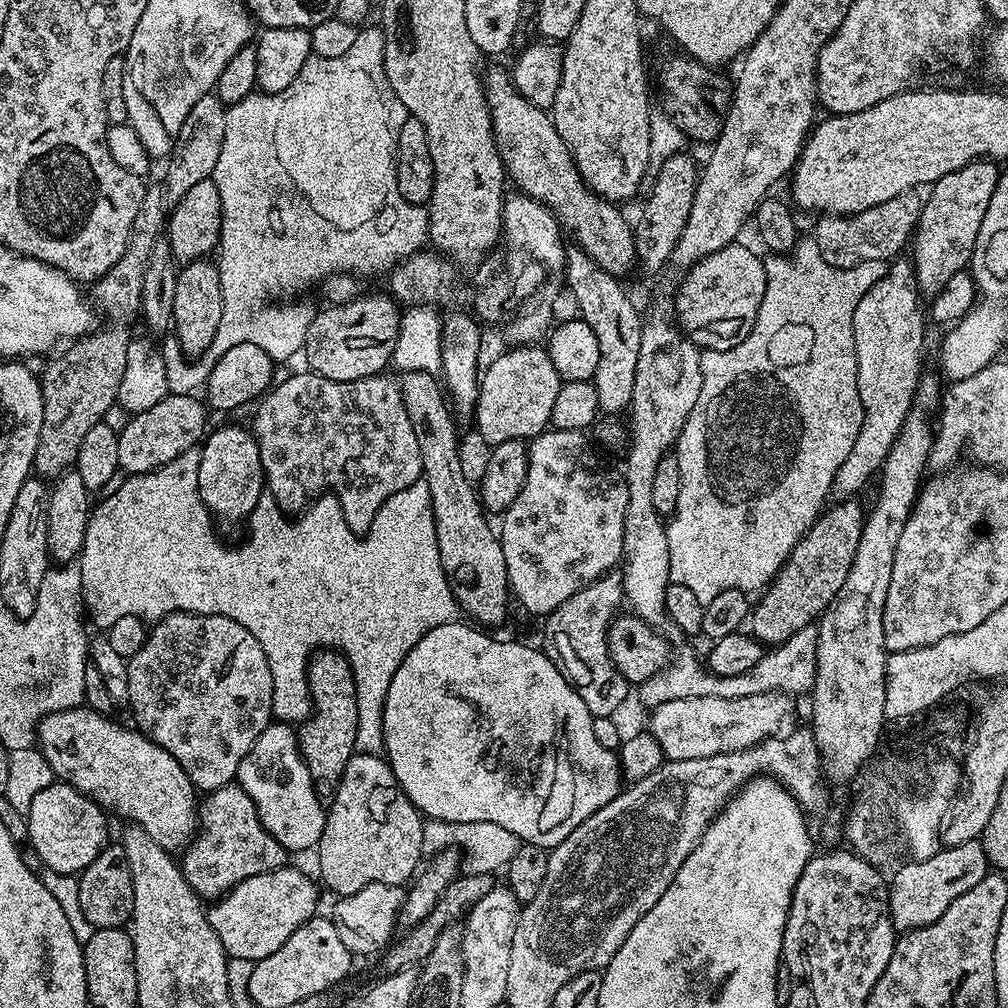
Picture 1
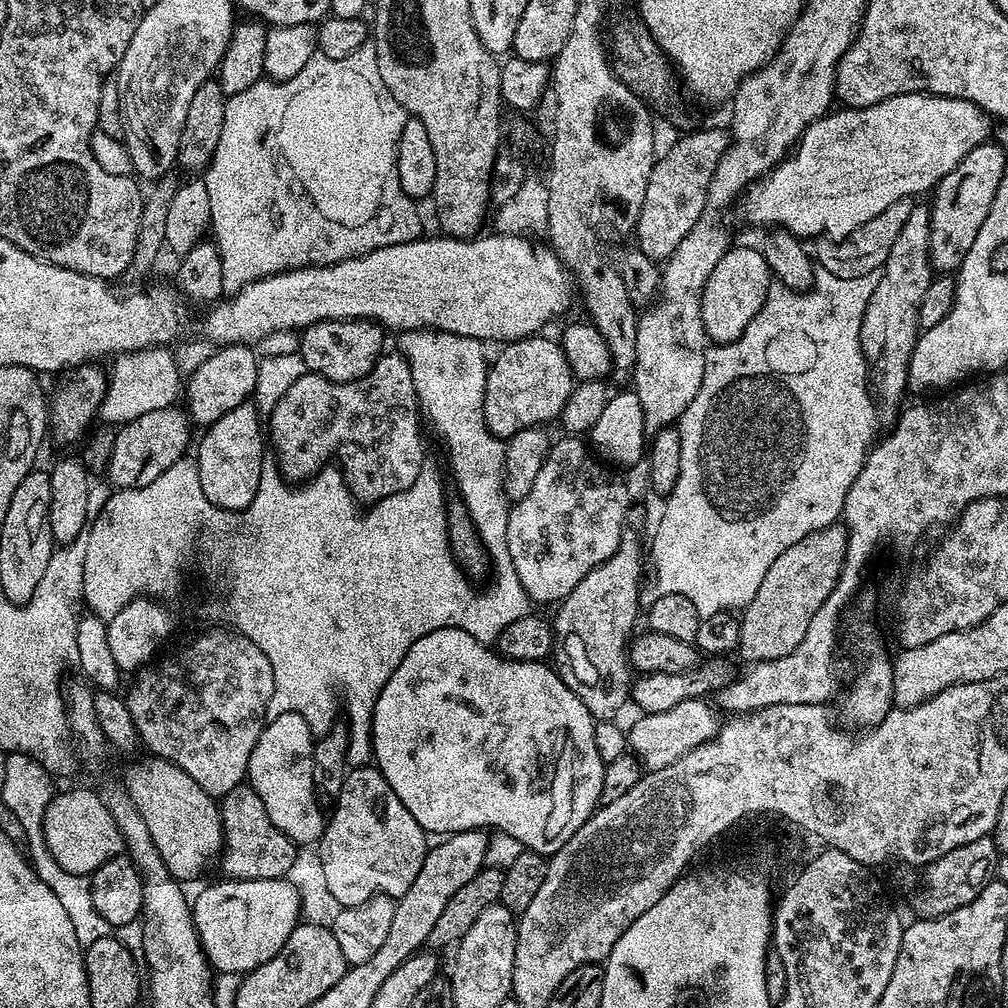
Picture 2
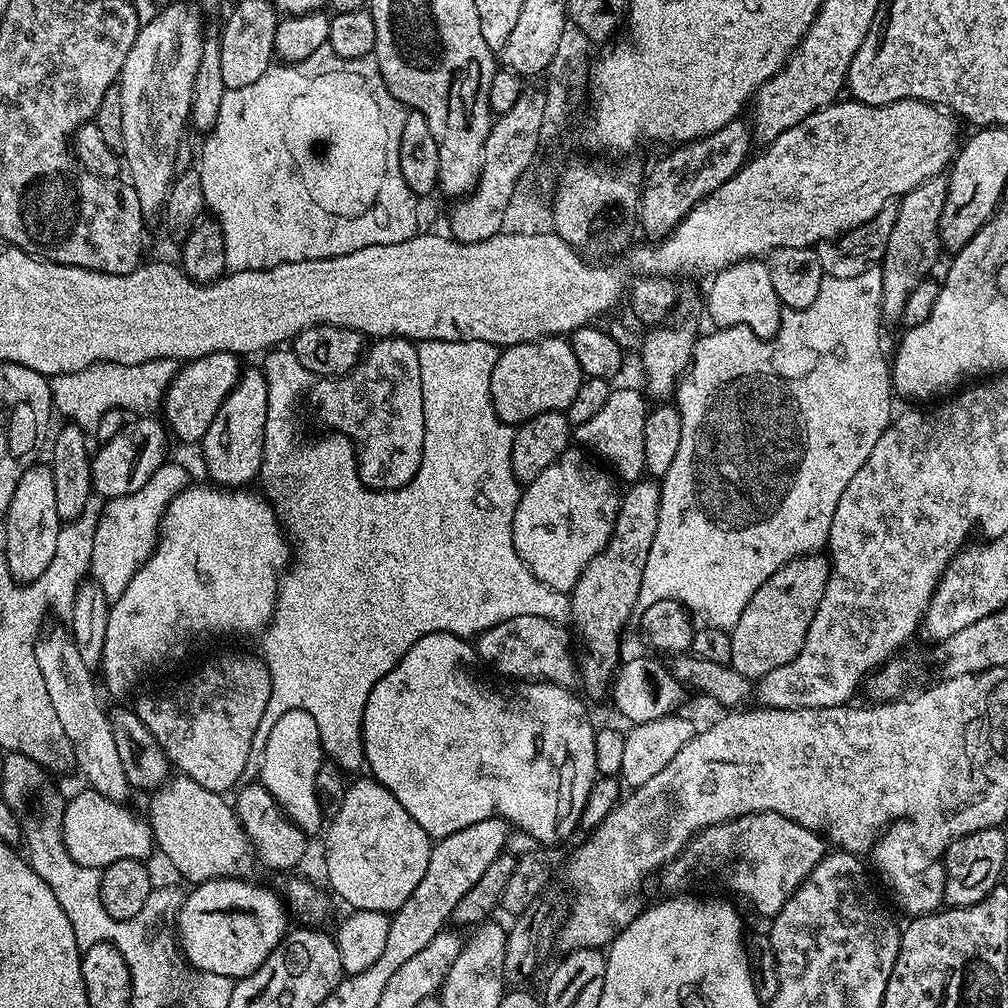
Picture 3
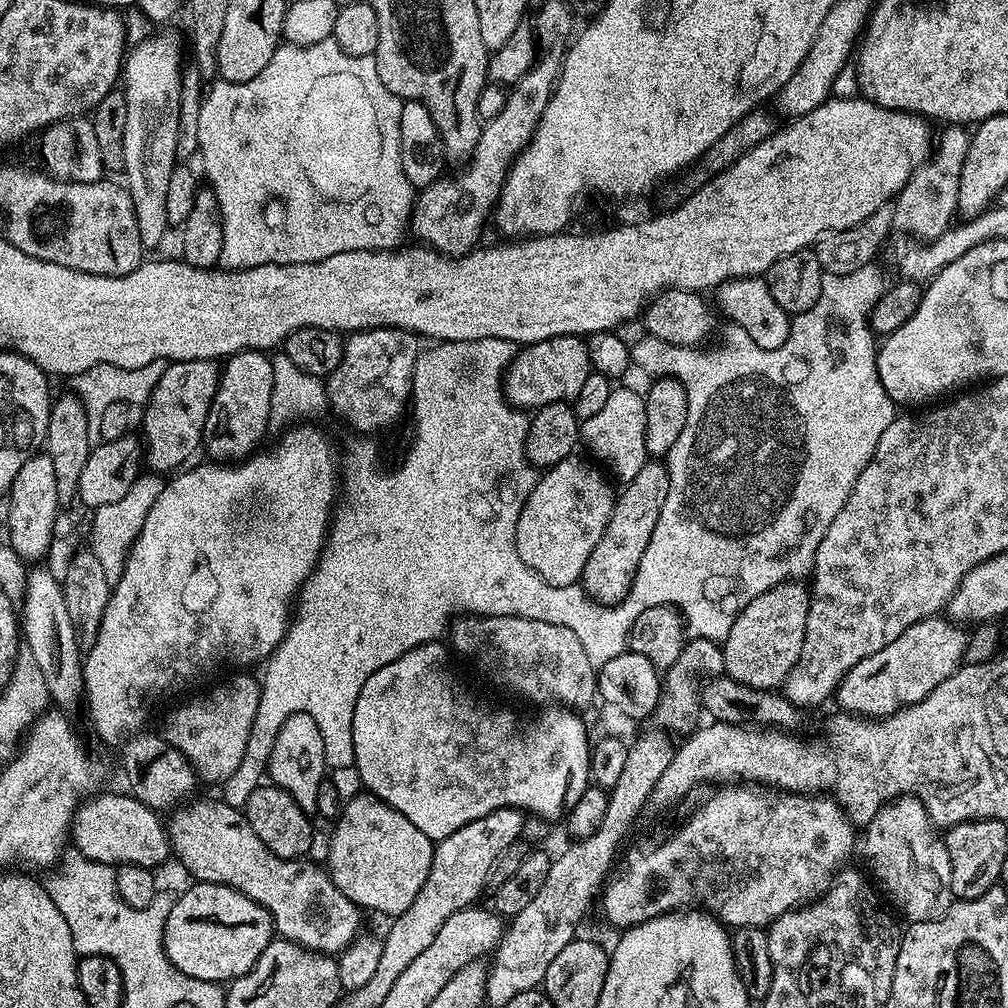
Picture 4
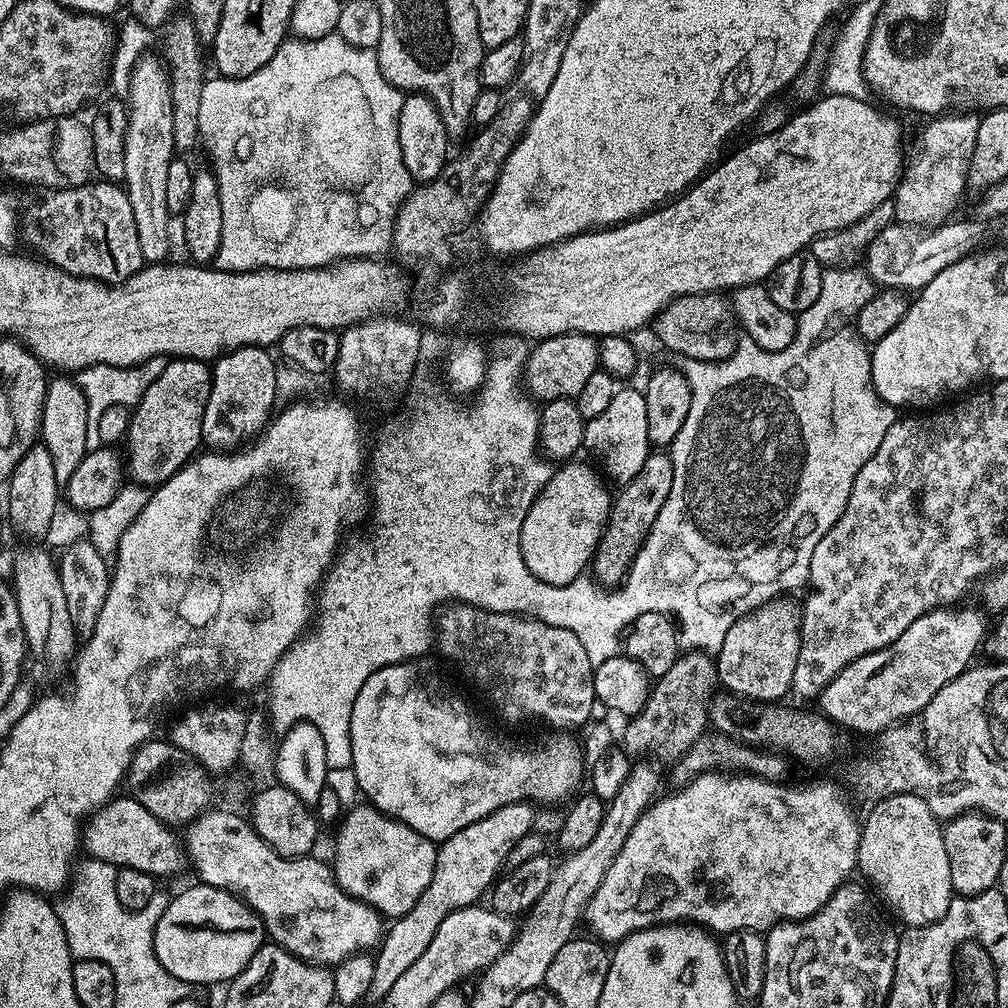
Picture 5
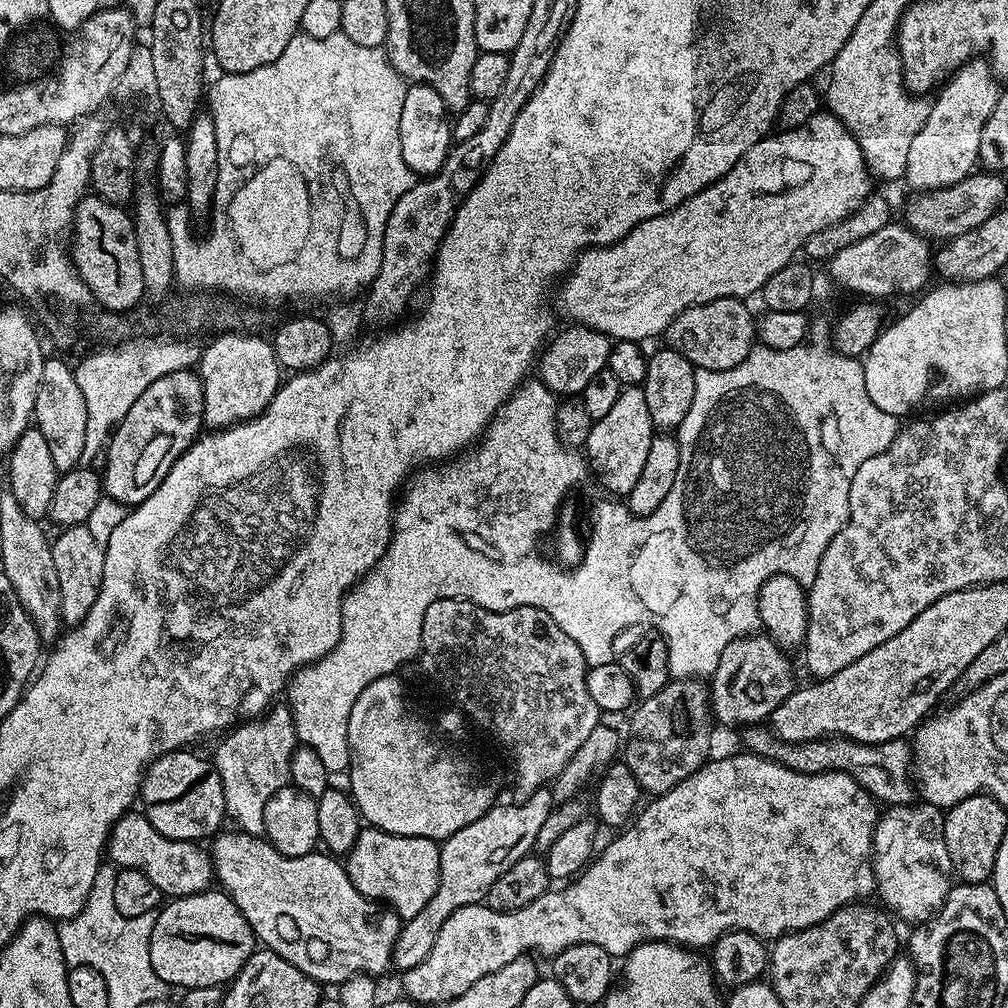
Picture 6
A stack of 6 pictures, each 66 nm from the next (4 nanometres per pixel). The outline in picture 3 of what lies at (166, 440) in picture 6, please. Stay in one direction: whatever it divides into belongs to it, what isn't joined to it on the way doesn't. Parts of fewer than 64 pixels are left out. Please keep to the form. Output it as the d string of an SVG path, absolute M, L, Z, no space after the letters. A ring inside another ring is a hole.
M211 352L197 360L187 361L177 371L176 376L169 384L169 388L165 392L164 401L162 403L162 419L171 435L176 436L184 444L199 445L203 441L206 430L210 430L210 422L214 422L214 414L218 414L218 410L222 406L222 402L230 394L230 390L240 380L242 364L239 364L237 353L234 352Z

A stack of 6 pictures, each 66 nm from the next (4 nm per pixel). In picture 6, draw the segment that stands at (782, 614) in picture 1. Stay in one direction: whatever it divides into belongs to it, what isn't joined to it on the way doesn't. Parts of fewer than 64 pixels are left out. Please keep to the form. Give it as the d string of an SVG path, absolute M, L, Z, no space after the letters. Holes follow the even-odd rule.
M741 638L733 640L732 643L726 646L726 650L722 652L716 668L710 676L710 708L713 715L728 728L738 726L752 726L757 722L765 721L769 715L779 706L781 702L791 695L794 686L793 683L788 683L790 680L790 662L784 656L785 651L779 648L779 645L770 638L764 640L748 640L749 638ZM738 688L742 688L742 692L747 690L756 691L757 696L754 696L748 702L746 698L736 698L738 696Z

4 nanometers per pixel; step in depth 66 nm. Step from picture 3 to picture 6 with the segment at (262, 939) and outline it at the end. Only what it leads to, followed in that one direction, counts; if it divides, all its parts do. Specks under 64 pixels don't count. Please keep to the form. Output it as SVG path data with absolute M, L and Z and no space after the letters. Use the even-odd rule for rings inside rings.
M209 890L169 899L156 912L150 934L150 966L154 966L154 974L168 986L181 984L184 990L215 984L224 986L239 974L257 948L252 927L228 893Z

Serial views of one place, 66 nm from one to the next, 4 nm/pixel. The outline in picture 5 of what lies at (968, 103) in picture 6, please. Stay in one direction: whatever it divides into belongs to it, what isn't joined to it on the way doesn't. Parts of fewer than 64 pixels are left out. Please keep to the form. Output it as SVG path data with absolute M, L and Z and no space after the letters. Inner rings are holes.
M956 112L953 116L940 114L929 119L920 136L920 145L912 156L912 161L905 163L899 184L896 185L894 199L896 201L896 220L902 224L917 224L923 226L937 226L945 223L951 217L964 187L969 187L968 171L974 158L974 142L978 142L978 126L981 117L971 116L968 112Z

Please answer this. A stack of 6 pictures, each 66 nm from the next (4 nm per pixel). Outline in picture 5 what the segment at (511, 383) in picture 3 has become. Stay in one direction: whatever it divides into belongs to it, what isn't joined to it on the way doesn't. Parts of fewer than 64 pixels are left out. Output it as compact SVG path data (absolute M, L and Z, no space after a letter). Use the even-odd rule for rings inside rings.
M567 332L561 336L551 336L549 340L539 341L528 353L528 363L524 366L523 379L526 388L540 399L540 402L550 400L570 400L582 394L582 386L590 379L590 374L598 371L600 362L599 343L583 332Z

